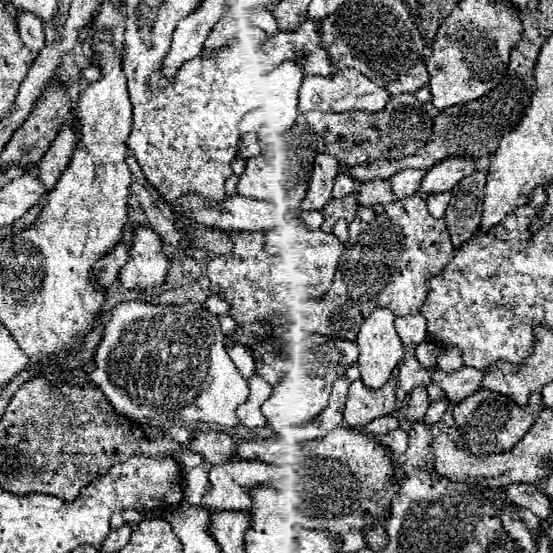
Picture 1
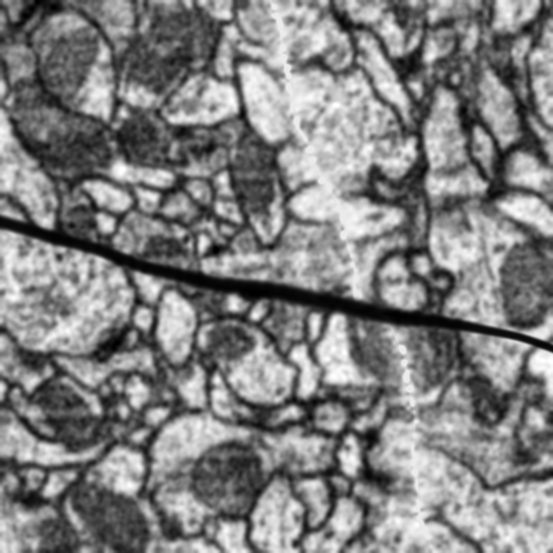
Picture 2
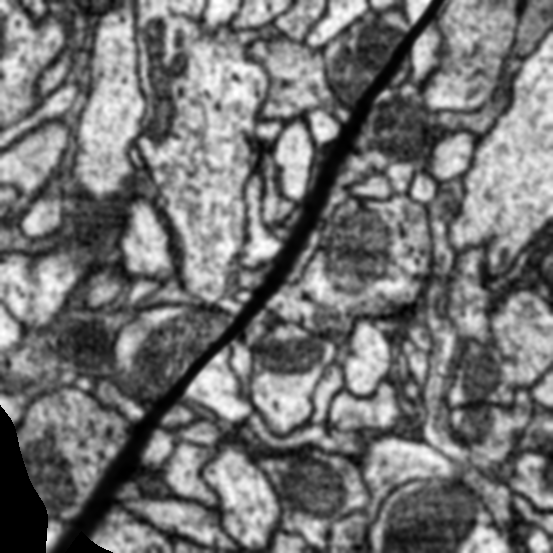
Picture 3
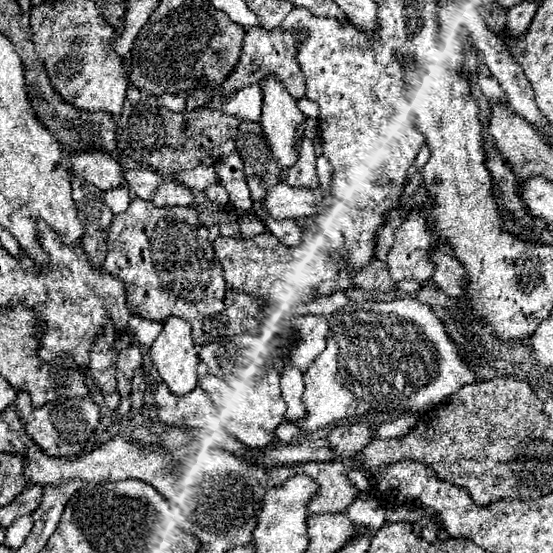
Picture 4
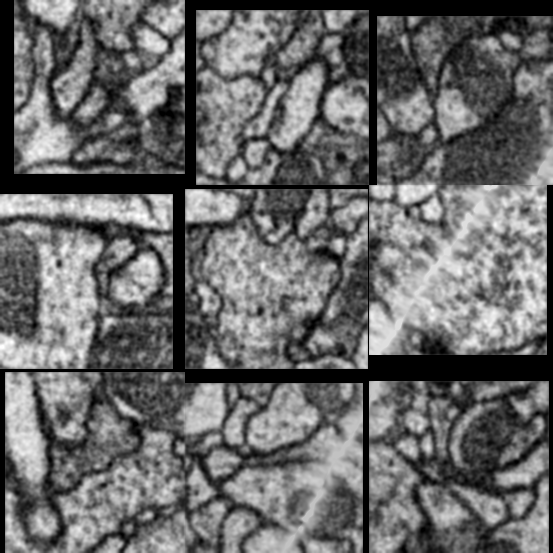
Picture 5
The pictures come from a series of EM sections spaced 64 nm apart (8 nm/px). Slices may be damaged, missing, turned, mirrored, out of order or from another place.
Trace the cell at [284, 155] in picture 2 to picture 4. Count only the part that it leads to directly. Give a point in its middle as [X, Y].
[303, 176]

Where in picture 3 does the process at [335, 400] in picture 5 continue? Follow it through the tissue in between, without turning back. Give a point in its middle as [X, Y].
[288, 361]

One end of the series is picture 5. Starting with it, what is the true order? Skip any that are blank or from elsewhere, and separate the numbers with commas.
5, 2, 1, 4, 3

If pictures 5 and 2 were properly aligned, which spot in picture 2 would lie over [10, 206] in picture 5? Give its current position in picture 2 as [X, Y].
[525, 213]

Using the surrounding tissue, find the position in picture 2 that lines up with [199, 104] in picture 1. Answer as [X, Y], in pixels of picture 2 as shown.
[354, 112]

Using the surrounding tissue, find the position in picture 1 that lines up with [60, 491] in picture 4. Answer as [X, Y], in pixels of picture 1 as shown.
[495, 489]

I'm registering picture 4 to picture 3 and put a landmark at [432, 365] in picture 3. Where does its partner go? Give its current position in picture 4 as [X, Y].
[111, 367]

